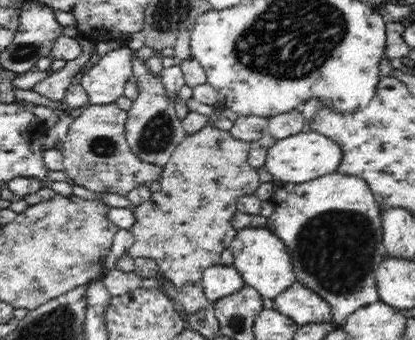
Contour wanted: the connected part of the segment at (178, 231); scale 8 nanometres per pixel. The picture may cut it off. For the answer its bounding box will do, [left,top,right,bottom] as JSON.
[128,123,261,289]

